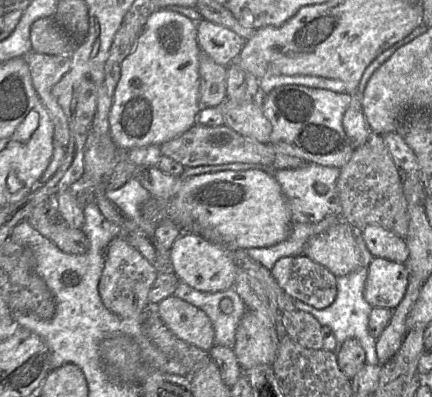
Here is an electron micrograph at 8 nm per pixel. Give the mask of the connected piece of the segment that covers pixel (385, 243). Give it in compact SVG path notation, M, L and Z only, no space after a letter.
M368 225L361 230L362 238L374 257L405 264L409 251L404 239L377 225Z

